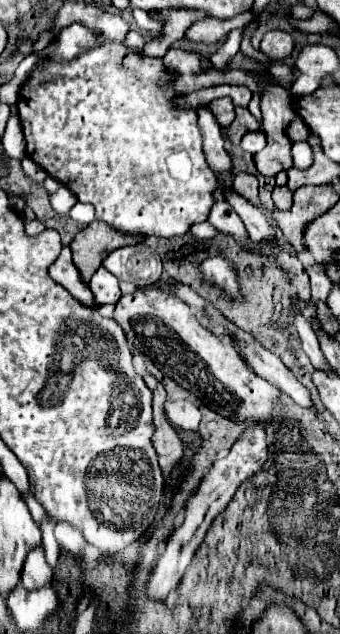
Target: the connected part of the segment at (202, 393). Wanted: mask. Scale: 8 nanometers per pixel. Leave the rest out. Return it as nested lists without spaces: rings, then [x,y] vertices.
[[[140,288],[134,290],[130,294],[124,294],[114,310],[114,320],[120,322],[122,330],[128,336],[134,336],[134,346],[148,354],[148,358],[172,380],[176,380],[182,388],[186,388],[188,392],[196,394],[208,408],[216,410],[218,414],[232,418],[232,420],[270,420],[272,414],[280,414],[282,410],[278,408],[278,396],[280,390],[276,390],[272,384],[268,384],[264,378],[256,376],[248,364],[244,364],[244,360],[240,360],[240,356],[236,356],[236,348],[232,348],[232,344],[228,344],[226,338],[216,336],[214,332],[210,332],[208,328],[200,326],[196,314],[192,312],[192,308],[182,302],[180,298],[166,294],[158,288]]]

